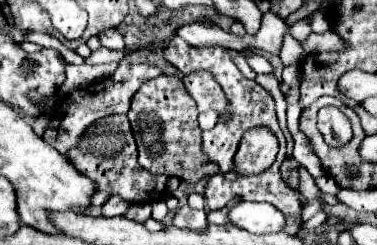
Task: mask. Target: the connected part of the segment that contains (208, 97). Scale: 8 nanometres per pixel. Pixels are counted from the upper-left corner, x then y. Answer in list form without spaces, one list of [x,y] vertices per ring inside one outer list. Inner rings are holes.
[[[207,71],[189,73],[183,77],[183,83],[185,83],[189,95],[200,106],[200,112],[204,112],[204,105],[207,105],[207,111],[215,110],[218,112],[222,112],[228,107],[227,98],[221,91],[219,83],[211,77],[211,73],[207,73]]]

